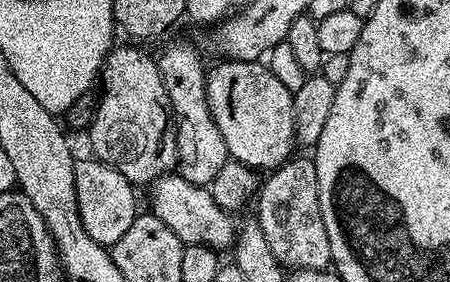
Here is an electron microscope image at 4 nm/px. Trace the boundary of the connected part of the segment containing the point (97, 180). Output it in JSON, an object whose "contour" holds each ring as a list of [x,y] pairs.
{"contour":[[[79,159],[75,163],[77,207],[85,231],[89,231],[90,237],[97,239],[97,243],[110,247],[117,243],[117,239],[121,239],[121,235],[125,235],[125,231],[129,231],[129,226],[137,216],[137,208],[135,209],[137,189],[129,179],[125,179],[125,175],[121,175],[121,171],[109,167],[98,159],[90,160]]]}

